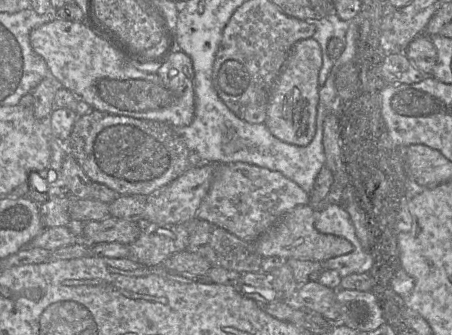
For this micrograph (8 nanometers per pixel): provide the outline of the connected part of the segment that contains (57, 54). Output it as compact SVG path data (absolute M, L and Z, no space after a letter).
M60 18L33 29L30 33L30 44L33 50L44 59L49 70L62 86L81 96L94 109L164 122L175 128L188 126L194 119L194 70L190 57L179 49L176 49L162 65L156 62L143 64L131 62L126 60L119 50L96 35L83 21Z

